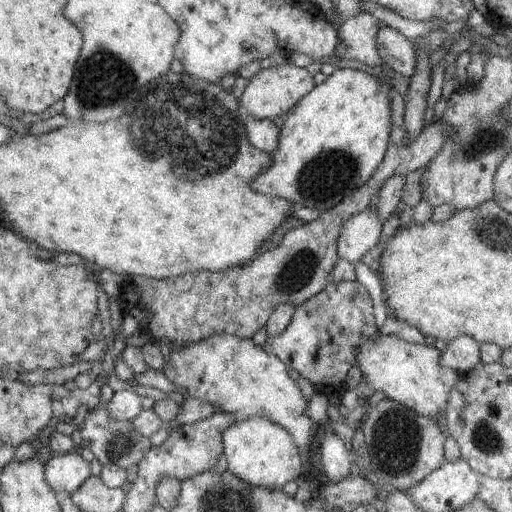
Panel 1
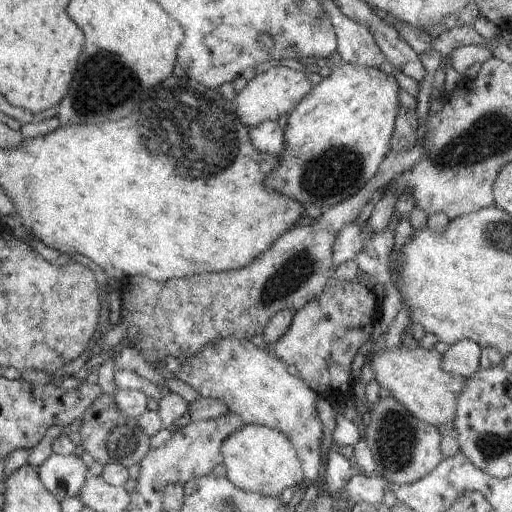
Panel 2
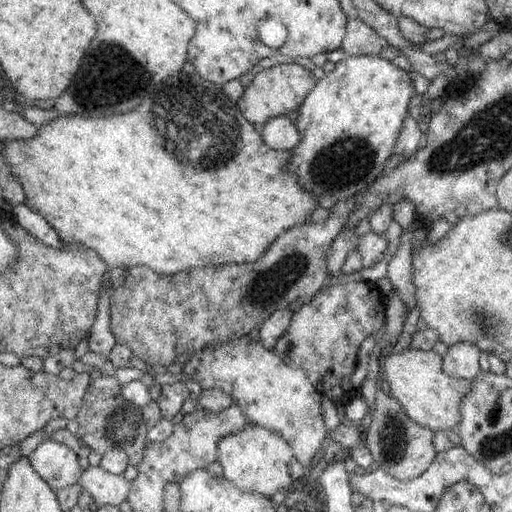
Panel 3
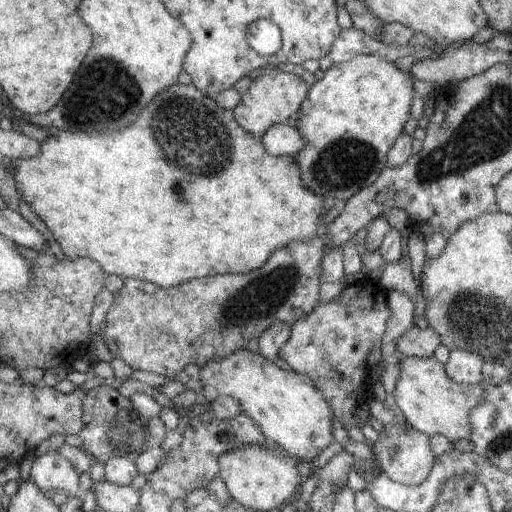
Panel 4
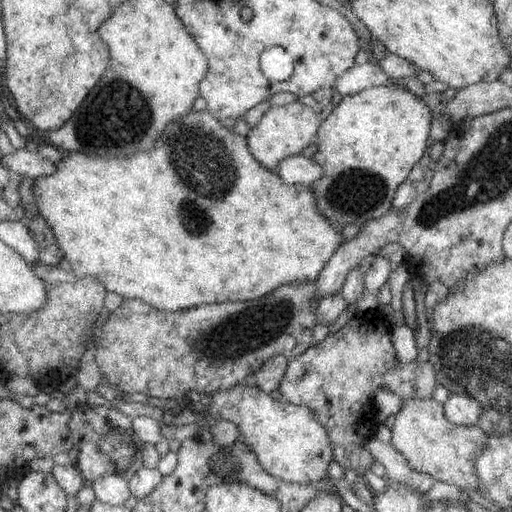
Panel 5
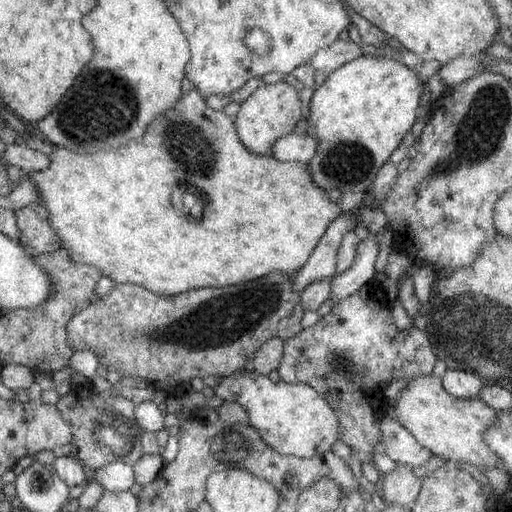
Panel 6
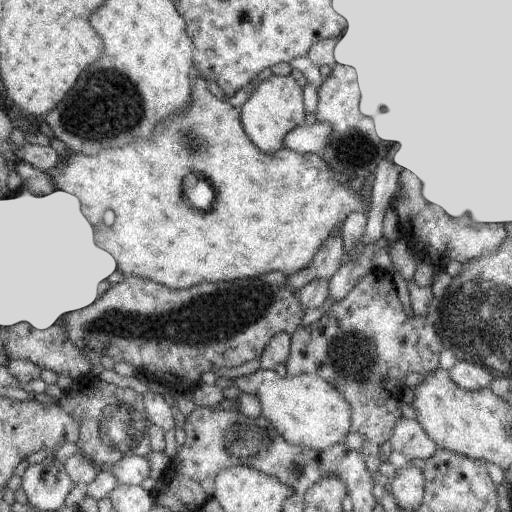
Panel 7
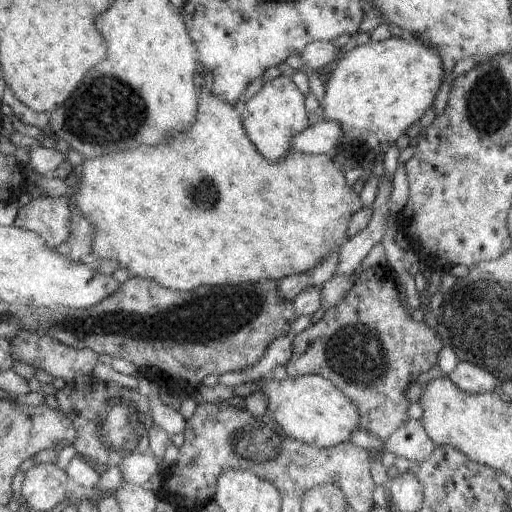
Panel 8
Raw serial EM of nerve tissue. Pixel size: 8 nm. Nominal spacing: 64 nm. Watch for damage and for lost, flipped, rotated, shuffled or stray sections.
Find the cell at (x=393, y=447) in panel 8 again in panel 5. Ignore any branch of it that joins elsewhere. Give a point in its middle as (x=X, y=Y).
(x=396, y=469)

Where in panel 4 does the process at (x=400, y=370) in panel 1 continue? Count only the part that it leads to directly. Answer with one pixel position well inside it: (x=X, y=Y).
(x=429, y=400)

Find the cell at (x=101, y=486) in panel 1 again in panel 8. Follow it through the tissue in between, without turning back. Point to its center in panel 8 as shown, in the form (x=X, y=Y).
(x=137, y=506)

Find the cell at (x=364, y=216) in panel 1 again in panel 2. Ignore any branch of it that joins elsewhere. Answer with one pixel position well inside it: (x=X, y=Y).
(x=347, y=244)

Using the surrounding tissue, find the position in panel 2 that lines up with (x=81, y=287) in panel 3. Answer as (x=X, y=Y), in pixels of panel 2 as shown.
(x=80, y=299)

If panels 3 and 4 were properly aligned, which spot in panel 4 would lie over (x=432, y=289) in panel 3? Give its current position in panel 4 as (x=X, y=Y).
(x=431, y=292)

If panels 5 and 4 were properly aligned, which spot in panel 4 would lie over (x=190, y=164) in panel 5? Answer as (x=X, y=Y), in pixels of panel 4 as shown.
(x=181, y=140)

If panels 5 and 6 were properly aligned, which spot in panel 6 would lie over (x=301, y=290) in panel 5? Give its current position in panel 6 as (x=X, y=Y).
(x=293, y=269)

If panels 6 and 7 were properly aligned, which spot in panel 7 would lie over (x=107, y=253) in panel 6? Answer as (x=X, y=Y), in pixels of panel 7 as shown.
(x=112, y=247)

